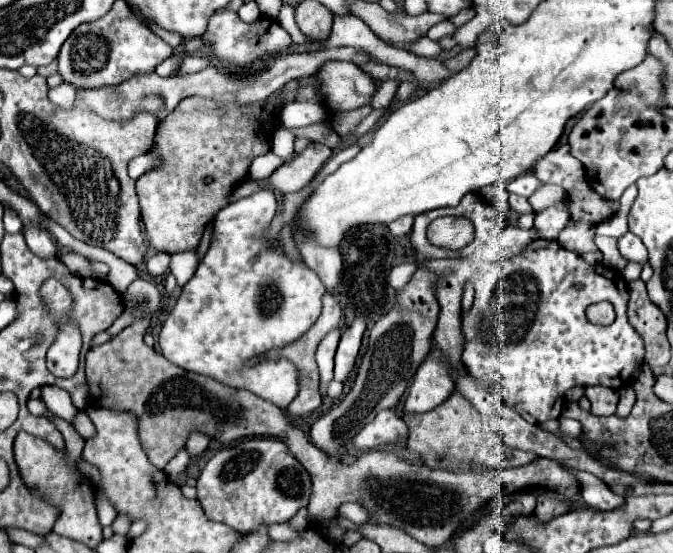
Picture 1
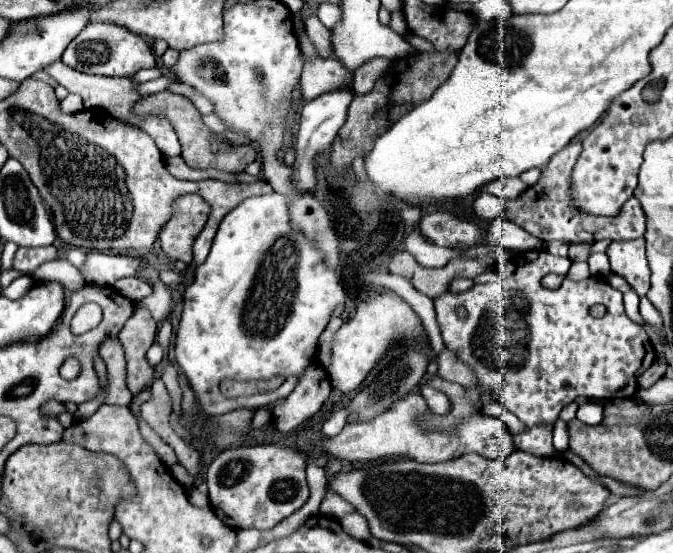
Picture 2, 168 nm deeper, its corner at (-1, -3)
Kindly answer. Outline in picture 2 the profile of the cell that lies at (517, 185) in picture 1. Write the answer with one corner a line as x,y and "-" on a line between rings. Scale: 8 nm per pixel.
497,178
493,182
489,182
487,186
481,188
481,192
491,192
495,196
499,196
501,200
505,198
515,198
519,196
519,192
523,192
527,186
521,182
521,178

